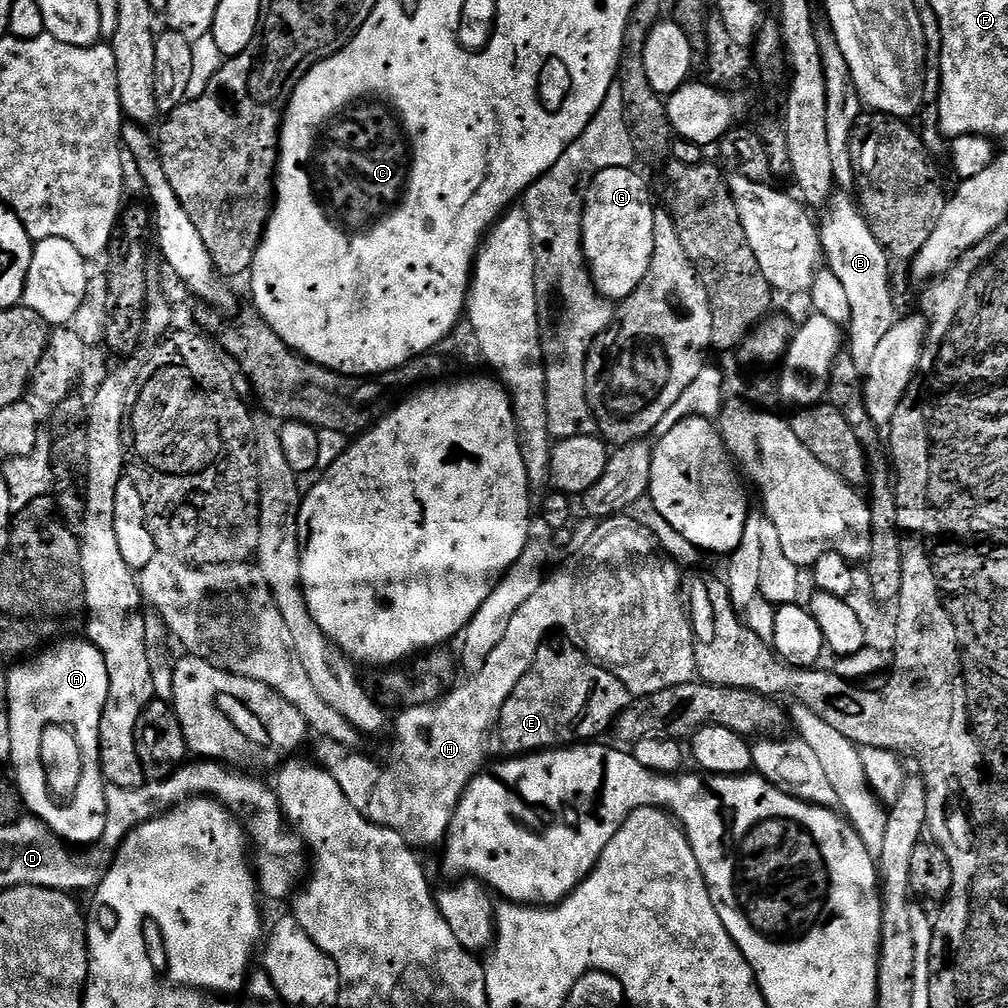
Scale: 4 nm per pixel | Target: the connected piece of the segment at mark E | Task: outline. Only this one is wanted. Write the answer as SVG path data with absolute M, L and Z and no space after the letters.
M541 644L528 673L514 686L514 694L506 698L500 711L498 733L500 744L508 754L531 754L545 750L555 750L577 742L592 742L599 732L613 727L616 719L632 703L634 697L628 687L607 668L589 658L579 647L567 648L564 644Z

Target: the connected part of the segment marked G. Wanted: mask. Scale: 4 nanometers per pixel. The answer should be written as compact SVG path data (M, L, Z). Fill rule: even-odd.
M611 168L602 170L592 179L592 187L584 201L584 256L588 260L588 270L596 284L596 291L607 300L619 302L625 300L642 278L650 270L650 258L654 254L654 214L652 196L648 193L648 184L632 168Z

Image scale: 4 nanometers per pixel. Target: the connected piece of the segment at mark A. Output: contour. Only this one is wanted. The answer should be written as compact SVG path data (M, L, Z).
M61 638L9 671L10 768L13 768L11 771L24 807L33 817L44 823L64 844L89 846L98 843L106 830L106 781L100 772L100 723L110 678L106 674L106 662L92 641L76 639L80 638Z

